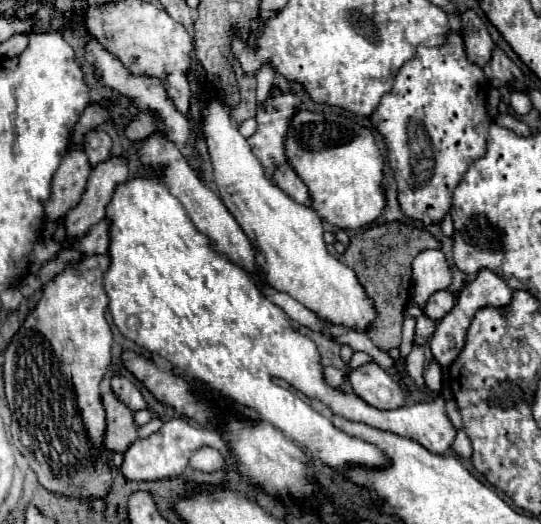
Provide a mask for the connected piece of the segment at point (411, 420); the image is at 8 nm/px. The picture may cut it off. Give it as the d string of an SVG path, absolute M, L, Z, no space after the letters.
M138 176L118 184L106 208L106 220L110 224L110 268L104 274L104 290L110 298L108 308L114 324L126 338L146 348L154 356L164 358L174 370L202 380L234 402L256 410L262 420L276 426L284 436L300 444L314 460L320 460L330 468L346 468L348 464L374 466L374 446L340 432L330 424L330 420L314 412L292 390L276 386L272 378L286 380L292 388L296 388L296 392L306 392L308 398L324 402L338 416L354 422L364 422L372 428L394 432L404 438L412 438L434 454L446 454L454 444L456 428L446 414L445 400L441 394L432 402L416 402L396 410L378 410L368 406L354 392L346 394L338 388L328 386L322 376L322 364L316 344L290 326L290 318L282 308L272 304L268 298L262 298L262 292L244 270L210 248L208 238L194 228L182 204L170 194L166 184L158 176Z

